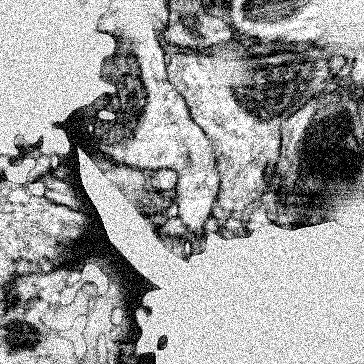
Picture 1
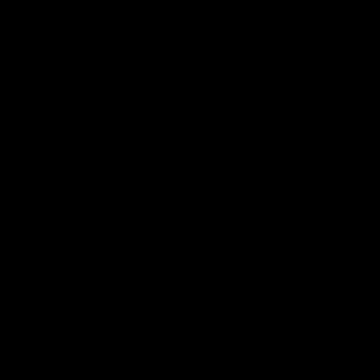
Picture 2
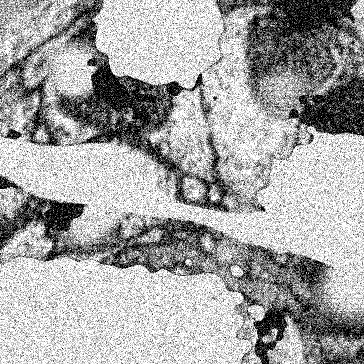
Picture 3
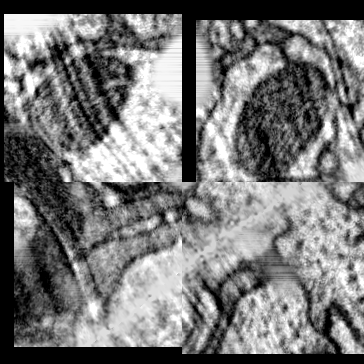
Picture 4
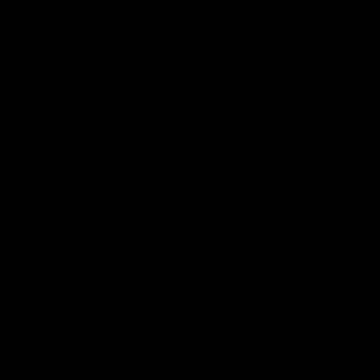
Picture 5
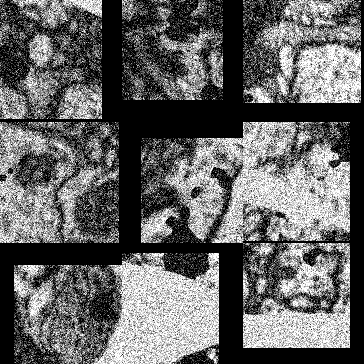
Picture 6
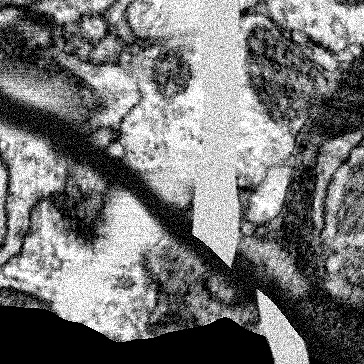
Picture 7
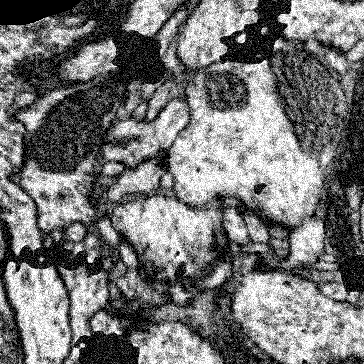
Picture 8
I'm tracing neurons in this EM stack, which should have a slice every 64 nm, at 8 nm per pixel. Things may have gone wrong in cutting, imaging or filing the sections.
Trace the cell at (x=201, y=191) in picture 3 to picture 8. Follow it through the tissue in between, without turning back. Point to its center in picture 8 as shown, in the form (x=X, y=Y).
(x=234, y=226)

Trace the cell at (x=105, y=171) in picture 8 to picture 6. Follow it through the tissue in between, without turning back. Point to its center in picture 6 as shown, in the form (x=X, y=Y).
(x=266, y=248)

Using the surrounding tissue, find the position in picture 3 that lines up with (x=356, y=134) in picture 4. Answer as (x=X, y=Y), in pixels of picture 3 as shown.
(x=19, y=110)

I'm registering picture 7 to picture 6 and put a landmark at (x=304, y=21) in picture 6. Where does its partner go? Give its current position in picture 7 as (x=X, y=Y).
(x=251, y=237)

